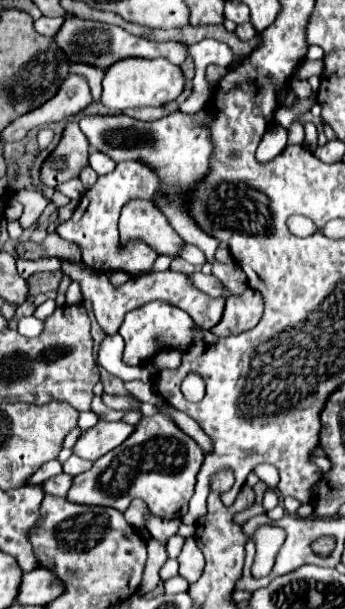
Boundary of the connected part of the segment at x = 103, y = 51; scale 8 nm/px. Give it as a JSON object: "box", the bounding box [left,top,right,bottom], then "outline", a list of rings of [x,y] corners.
{"box":[56,18,188,68],"outline":[[[68,18],[62,26],[62,30],[56,34],[56,42],[68,54],[68,58],[72,58],[72,62],[88,62],[88,64],[96,64],[102,68],[108,68],[116,60],[122,60],[128,56],[142,56],[142,58],[164,56],[172,64],[178,64],[178,66],[184,64],[184,60],[188,58],[188,44],[184,44],[184,42],[152,42],[146,38],[132,36],[118,26],[88,22],[82,18]]]}

